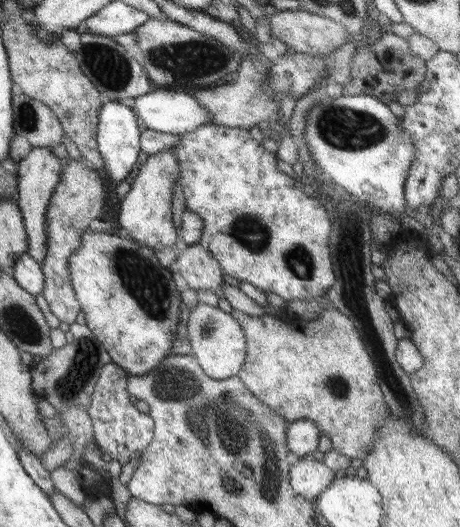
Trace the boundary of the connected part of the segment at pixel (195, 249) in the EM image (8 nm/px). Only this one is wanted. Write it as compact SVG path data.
M199 244L180 246L175 261L168 266L172 274L181 276L189 288L197 291L210 290L218 296L223 292L223 268L217 264L217 260L203 250Z

